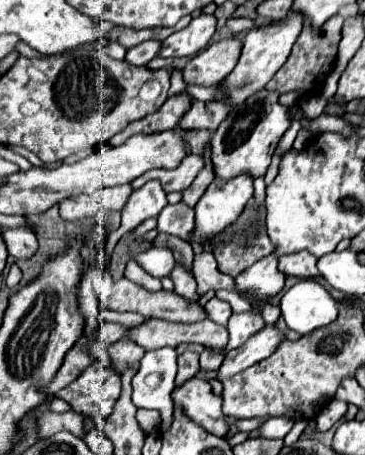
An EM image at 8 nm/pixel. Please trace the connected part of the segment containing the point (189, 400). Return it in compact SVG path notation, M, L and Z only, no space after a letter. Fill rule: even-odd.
M197 377L187 381L183 387L177 387L173 403L183 407L185 415L201 423L209 433L223 439L229 435L229 421L221 411L223 397L215 395L207 381Z

